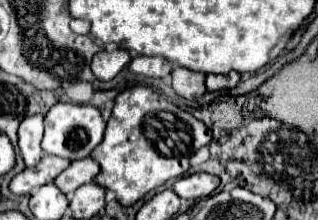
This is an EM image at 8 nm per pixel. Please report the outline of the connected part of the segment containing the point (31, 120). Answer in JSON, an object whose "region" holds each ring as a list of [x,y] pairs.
{"region":[[[29,116],[19,126],[19,152],[27,168],[33,168],[41,156],[41,138],[43,138],[43,116]]]}

